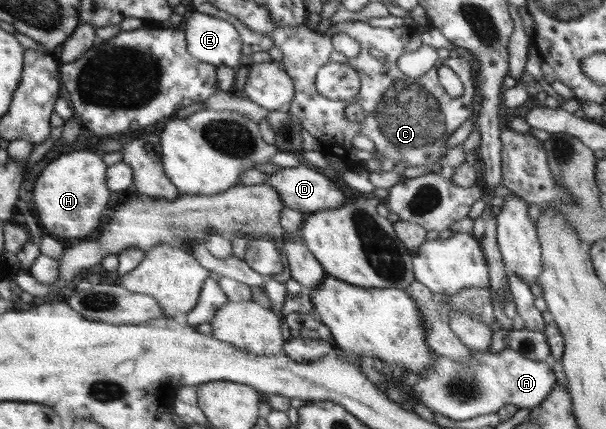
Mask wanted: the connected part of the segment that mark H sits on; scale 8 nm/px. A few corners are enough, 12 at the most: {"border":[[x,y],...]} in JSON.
{"border":[[62,154],[34,185],[39,221],[75,242],[98,231],[109,167]]}

